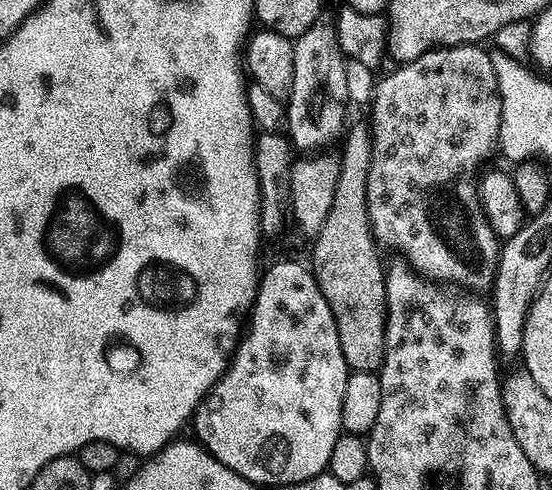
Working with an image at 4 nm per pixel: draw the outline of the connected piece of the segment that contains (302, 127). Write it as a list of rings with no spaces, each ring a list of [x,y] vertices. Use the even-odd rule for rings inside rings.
[[[320,19],[309,27],[301,36],[293,41],[293,87],[290,97],[285,101],[287,107],[286,136],[292,146],[299,151],[315,151],[325,147],[340,130],[344,130],[343,116],[347,113],[349,102],[345,91],[345,58],[343,49],[339,46],[339,36],[335,30],[334,20]]]

